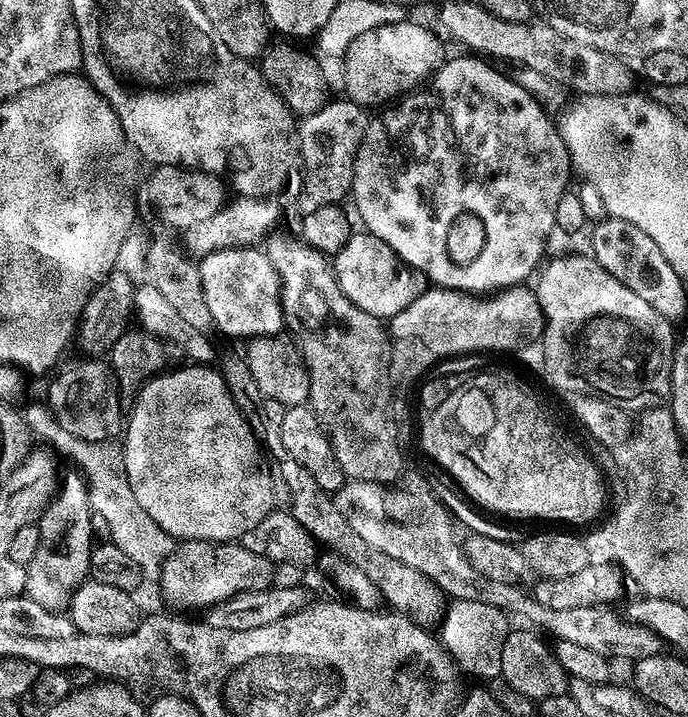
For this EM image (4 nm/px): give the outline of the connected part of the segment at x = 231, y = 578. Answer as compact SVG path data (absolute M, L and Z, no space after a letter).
M186 540L177 543L162 566L158 577L160 596L172 607L169 609L184 614L195 613L192 612L195 608L209 610L243 592L269 587L273 567L272 561L246 550L239 542L215 544L213 540Z

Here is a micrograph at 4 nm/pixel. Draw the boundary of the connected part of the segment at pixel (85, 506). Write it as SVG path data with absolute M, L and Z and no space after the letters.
M73 472L65 480L46 510L37 521L39 544L34 557L25 567L27 590L25 595L50 611L65 611L71 603L77 586L88 576L89 554L94 546L92 540L94 516L89 506L88 490L83 477Z

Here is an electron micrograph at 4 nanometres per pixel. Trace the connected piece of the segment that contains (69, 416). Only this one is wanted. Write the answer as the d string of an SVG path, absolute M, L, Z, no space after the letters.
M84 358L81 364L59 372L51 377L52 385L46 397L48 408L58 426L74 434L74 438L86 438L86 442L102 442L119 437L122 432L122 397L120 383L116 381L111 363L104 358Z

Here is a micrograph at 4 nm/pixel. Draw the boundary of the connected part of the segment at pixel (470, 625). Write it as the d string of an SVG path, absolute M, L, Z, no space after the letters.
M453 599L445 609L440 630L442 630L441 643L452 656L461 673L486 678L485 680L499 677L502 666L502 644L510 631L504 612L482 602Z

